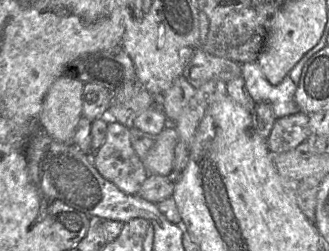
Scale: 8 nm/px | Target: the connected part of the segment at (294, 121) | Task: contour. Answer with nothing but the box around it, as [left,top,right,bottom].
[267,111,311,154]

